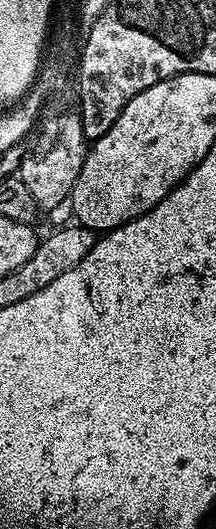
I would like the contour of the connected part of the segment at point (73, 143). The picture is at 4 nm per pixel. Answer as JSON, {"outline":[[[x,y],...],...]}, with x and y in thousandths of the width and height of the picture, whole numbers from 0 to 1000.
{"outline":[[[361,214],[273,216],[208,231],[194,233],[199,248],[190,238],[157,255],[162,270],[148,272],[144,285],[93,302],[79,321],[79,335],[134,355],[176,395],[199,401],[255,397],[287,382],[296,388],[324,376],[329,357],[338,348],[356,348],[356,333],[375,333],[375,310],[394,310],[412,282],[384,231]]]}

